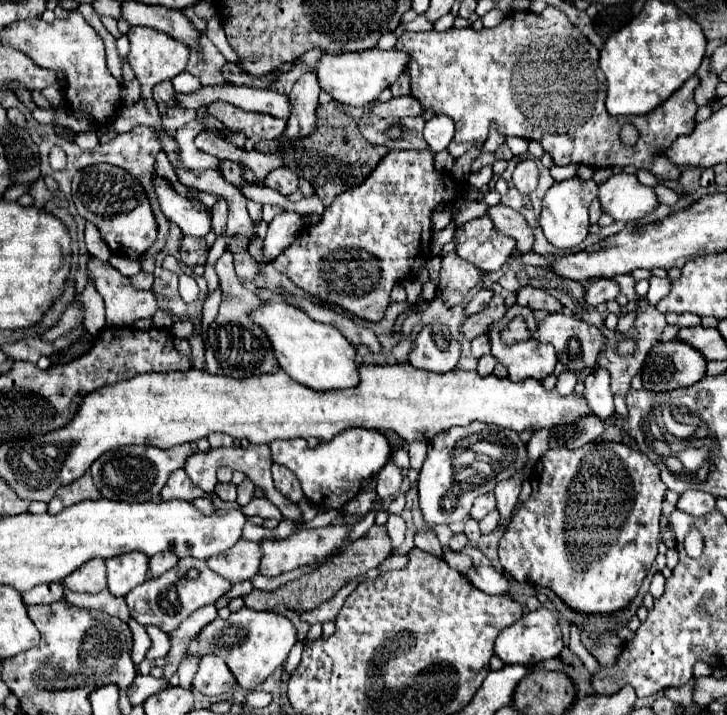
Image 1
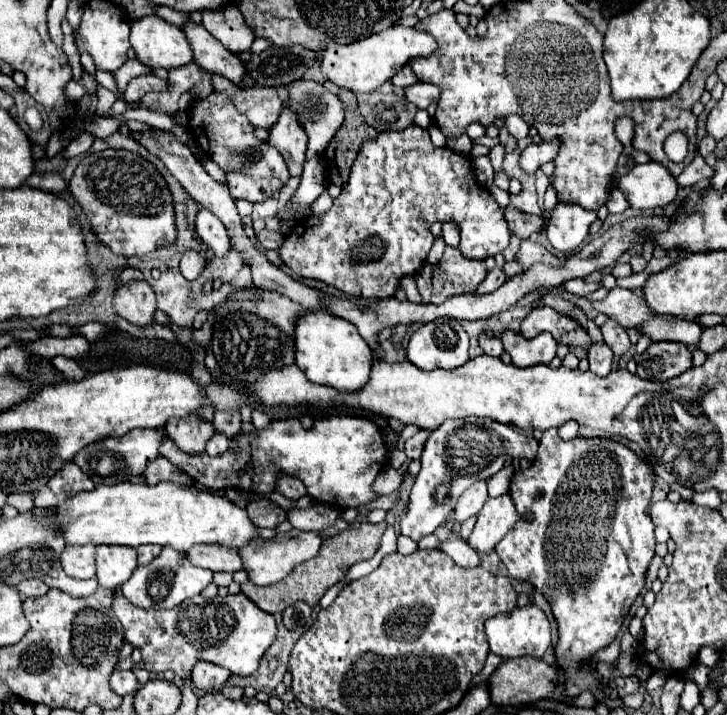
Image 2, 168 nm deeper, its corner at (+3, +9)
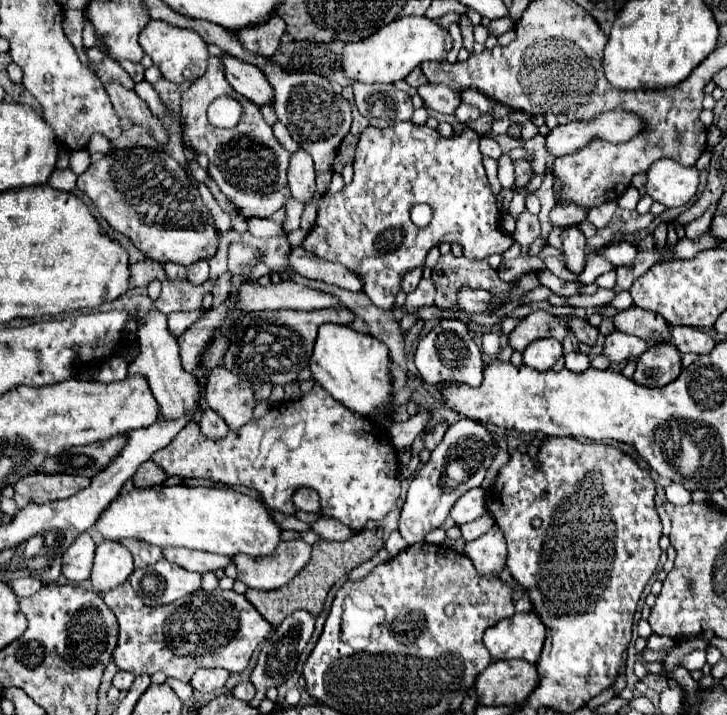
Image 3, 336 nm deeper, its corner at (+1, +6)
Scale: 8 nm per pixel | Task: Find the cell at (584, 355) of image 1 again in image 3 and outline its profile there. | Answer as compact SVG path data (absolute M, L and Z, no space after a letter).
M536 310L518 322L518 326L508 336L508 342L514 350L522 352L530 342L534 342L538 338L552 336L562 342L568 334L570 334L570 328L566 328L566 324L560 318L556 318L544 310Z

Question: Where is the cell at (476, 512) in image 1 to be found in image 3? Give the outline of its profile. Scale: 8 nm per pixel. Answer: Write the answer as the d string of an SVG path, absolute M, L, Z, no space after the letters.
M472 488L454 504L450 516L458 526L462 526L480 518L484 512L486 512L486 494L482 488Z

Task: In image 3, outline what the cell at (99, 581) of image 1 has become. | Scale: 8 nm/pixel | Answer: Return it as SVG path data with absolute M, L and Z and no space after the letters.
M84 532L64 552L64 556L62 556L62 574L70 582L84 582L84 580L90 578L94 548L96 548L94 538L88 532Z

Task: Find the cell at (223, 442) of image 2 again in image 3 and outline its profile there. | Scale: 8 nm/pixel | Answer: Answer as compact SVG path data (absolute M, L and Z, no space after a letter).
M206 408L206 412L202 412L202 420L198 422L200 430L204 436L216 440L216 438L224 438L228 434L228 426L220 416L214 416L214 412L210 412Z

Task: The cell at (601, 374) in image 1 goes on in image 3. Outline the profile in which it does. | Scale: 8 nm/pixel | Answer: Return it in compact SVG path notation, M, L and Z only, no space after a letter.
M614 332L610 336L606 336L606 342L604 342L604 350L602 354L608 356L608 360L612 364L618 364L618 362L626 362L628 358L632 358L632 354L642 354L644 350L648 350L654 342L648 342L648 340L640 340L636 336L628 336L628 334L622 334L622 332Z

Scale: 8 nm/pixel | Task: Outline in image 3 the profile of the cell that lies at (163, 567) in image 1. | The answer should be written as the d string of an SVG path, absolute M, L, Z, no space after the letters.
M122 540L122 544L132 552L136 568L146 568L162 556L162 548L154 548L152 544L142 544L140 540Z

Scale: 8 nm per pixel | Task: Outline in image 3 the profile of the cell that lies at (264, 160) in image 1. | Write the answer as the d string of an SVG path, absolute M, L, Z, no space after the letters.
M298 148L290 156L290 166L288 166L288 188L292 196L306 204L316 190L314 180L316 180L316 172L314 172L312 156L304 148Z

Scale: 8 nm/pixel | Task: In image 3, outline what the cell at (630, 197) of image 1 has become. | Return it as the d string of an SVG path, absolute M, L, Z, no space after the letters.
M658 160L646 172L646 194L666 208L684 206L698 190L698 170L682 168L674 160Z

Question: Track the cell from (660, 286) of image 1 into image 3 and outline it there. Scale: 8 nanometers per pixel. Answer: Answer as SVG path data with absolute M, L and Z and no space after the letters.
M626 242L626 244L614 244L614 248L606 248L606 252L602 256L606 260L610 260L618 268L618 266L626 266L626 264L634 262L636 254L638 254L636 246L632 246L632 244Z

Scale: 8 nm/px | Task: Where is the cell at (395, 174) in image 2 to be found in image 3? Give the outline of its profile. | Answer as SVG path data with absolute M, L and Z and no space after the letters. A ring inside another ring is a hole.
M400 122L384 130L368 126L358 140L354 180L338 194L322 196L318 202L318 220L302 242L302 248L320 260L336 262L352 270L362 280L362 292L366 292L366 296L382 310L394 308L394 298L402 290L404 274L424 266L430 248L442 242L458 242L464 248L464 256L470 260L486 260L494 254L506 252L514 240L506 238L498 228L500 212L482 166L478 140L480 136L474 130L464 130L460 136L442 138L436 130L416 126L412 122ZM414 204L432 206L434 218L426 228L412 224L410 210Z

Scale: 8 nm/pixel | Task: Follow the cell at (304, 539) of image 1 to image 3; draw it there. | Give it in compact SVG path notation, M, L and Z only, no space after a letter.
M302 540L284 542L280 550L268 558L250 558L244 554L234 556L238 568L238 580L248 588L276 590L288 584L308 562L312 546Z

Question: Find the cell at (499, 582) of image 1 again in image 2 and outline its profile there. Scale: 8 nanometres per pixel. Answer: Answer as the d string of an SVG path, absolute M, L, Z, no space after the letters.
M456 537L456 539L446 539L446 541L442 541L440 543L440 551L444 551L446 555L450 555L458 565L462 565L462 567L476 567L476 565L480 565L480 557L478 557L478 553L464 541L464 539L460 539L460 537Z

